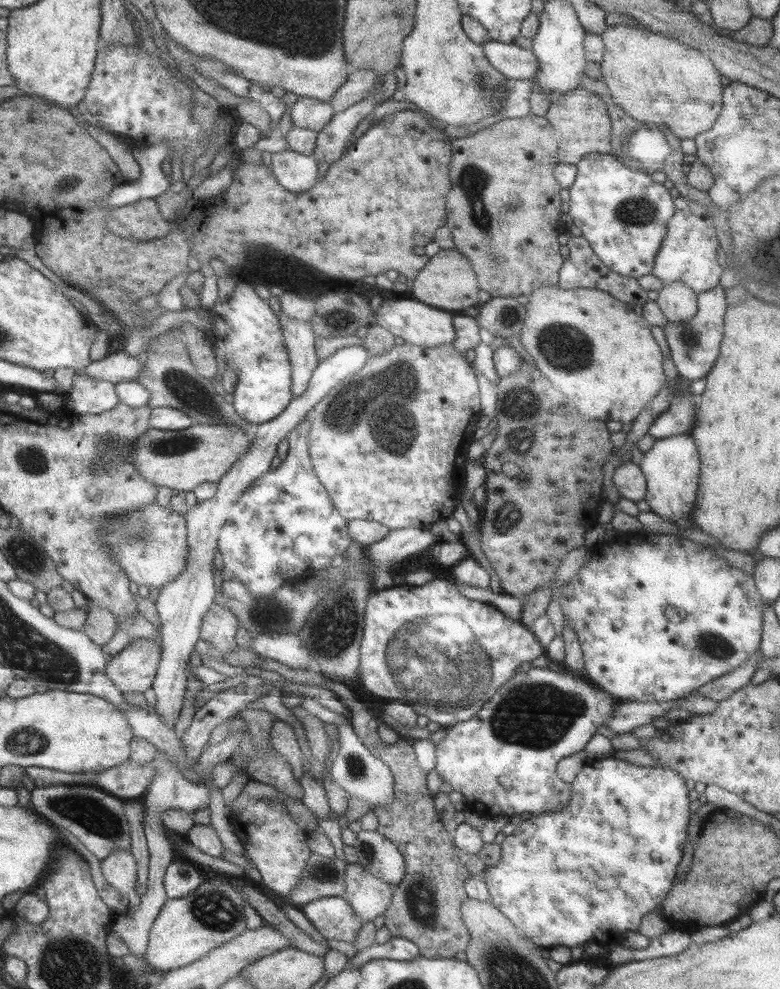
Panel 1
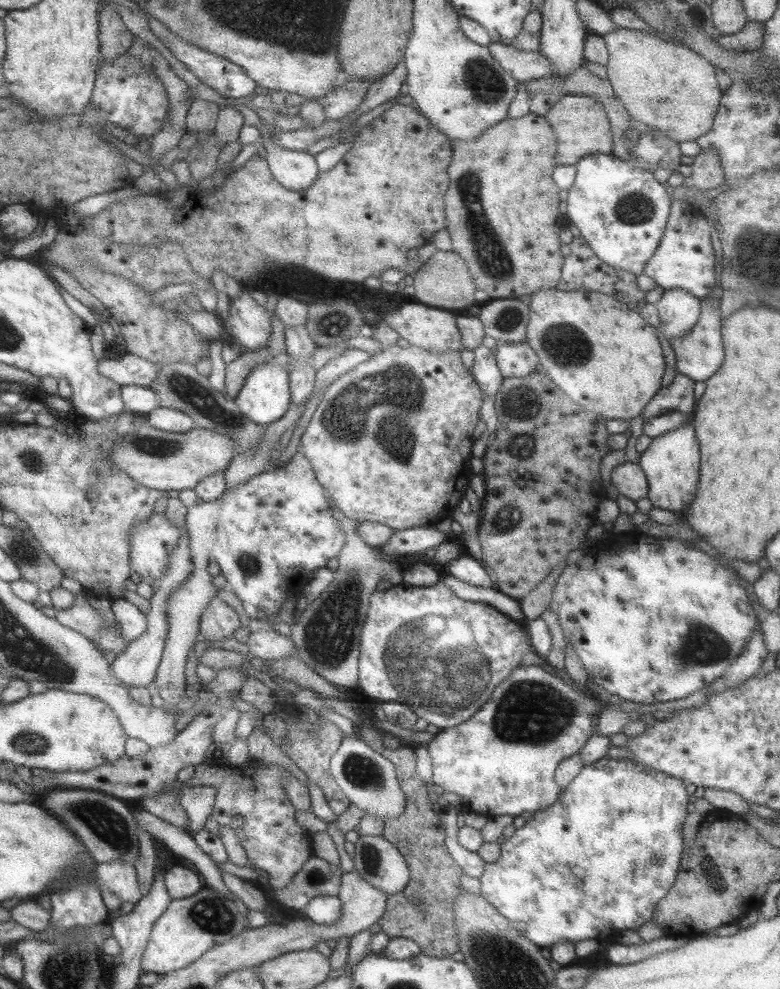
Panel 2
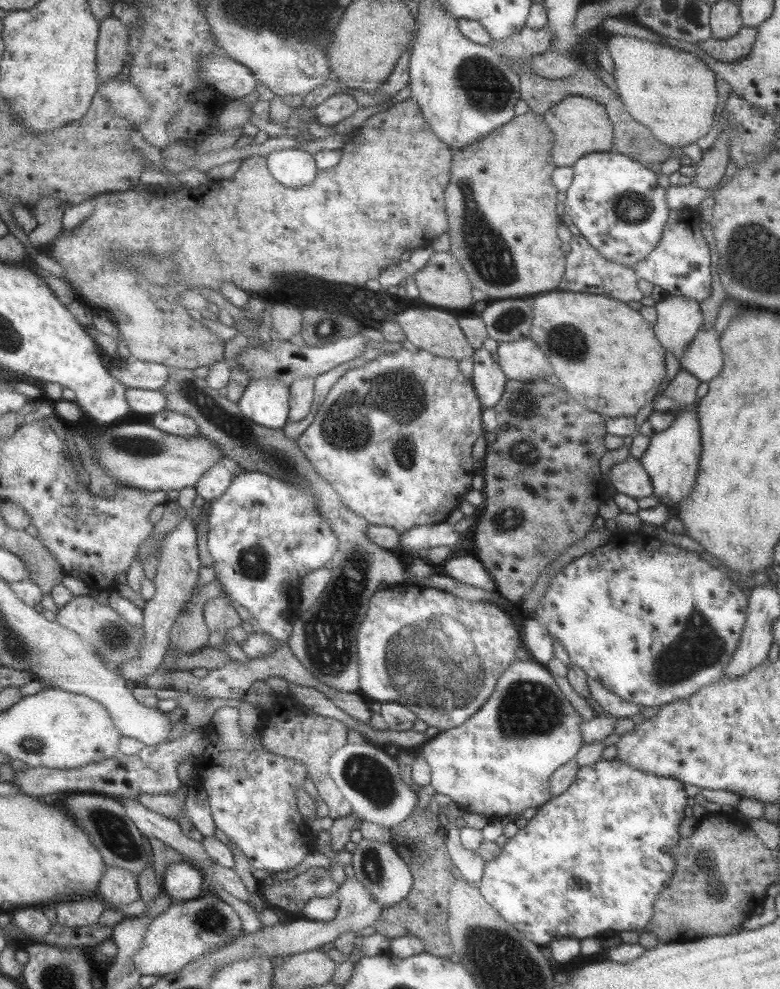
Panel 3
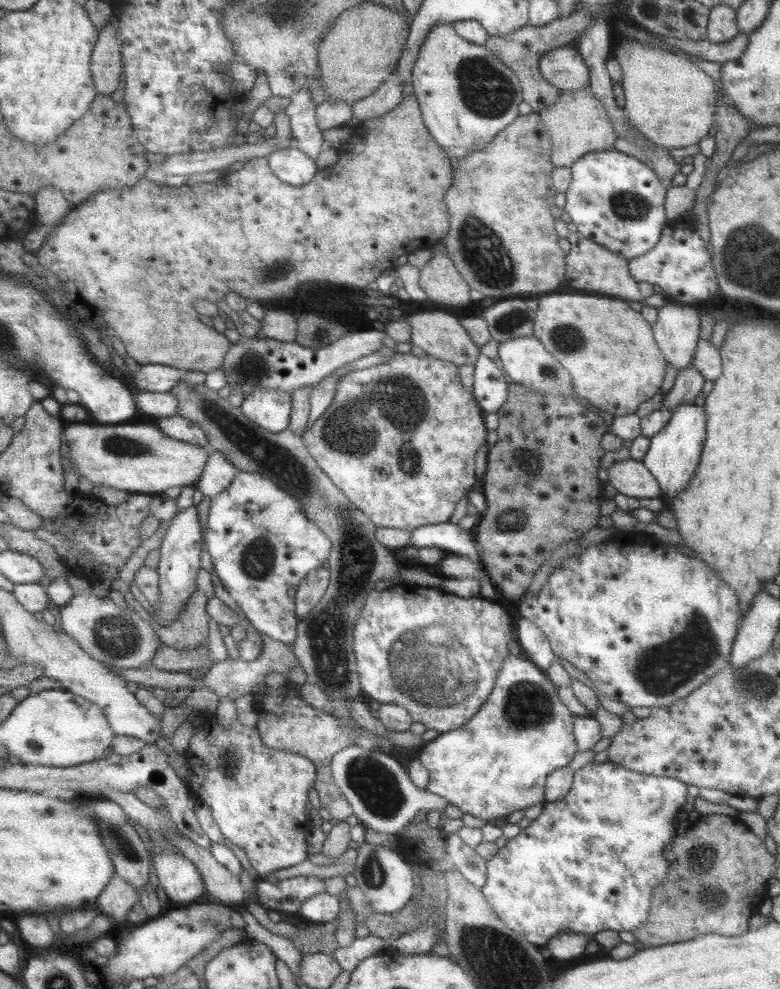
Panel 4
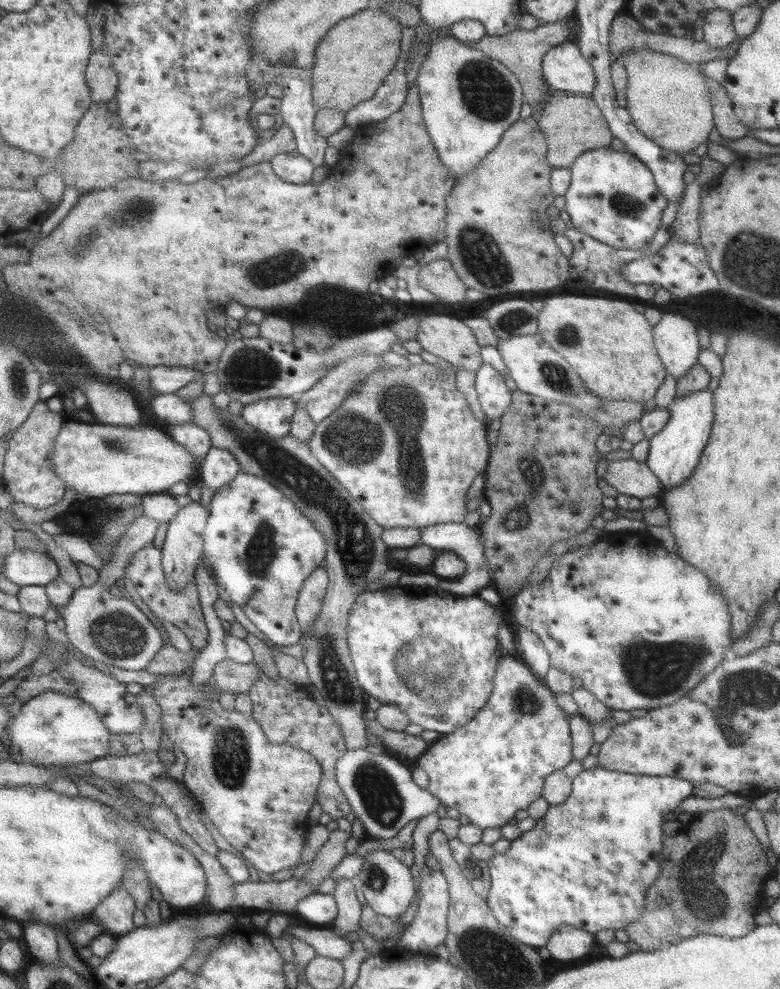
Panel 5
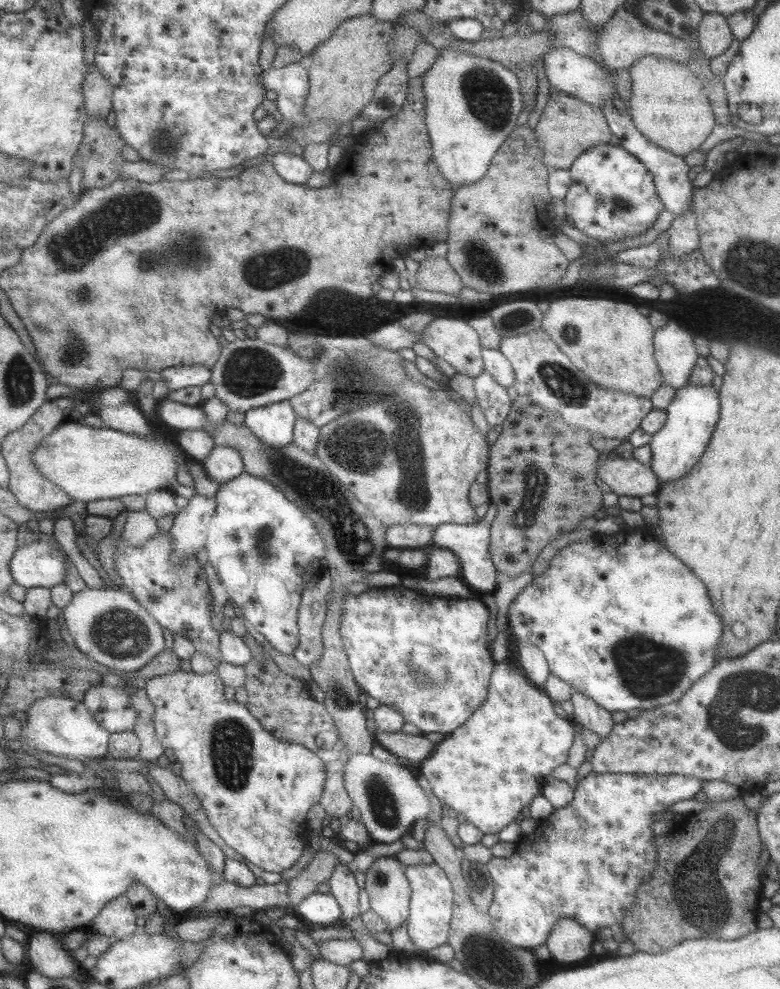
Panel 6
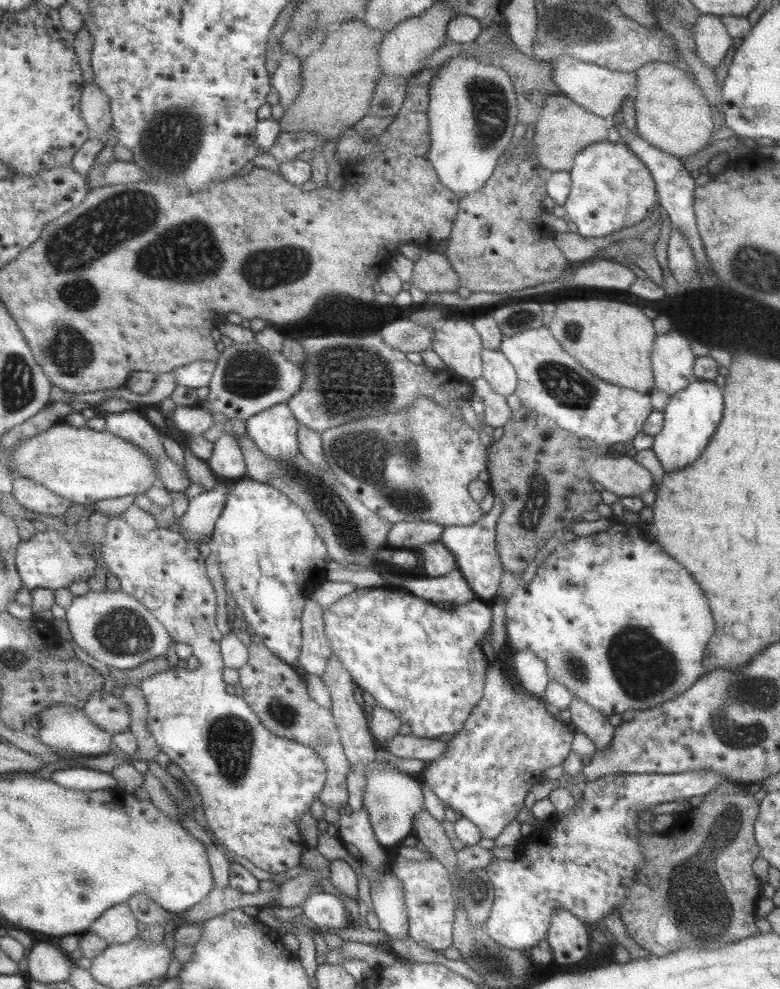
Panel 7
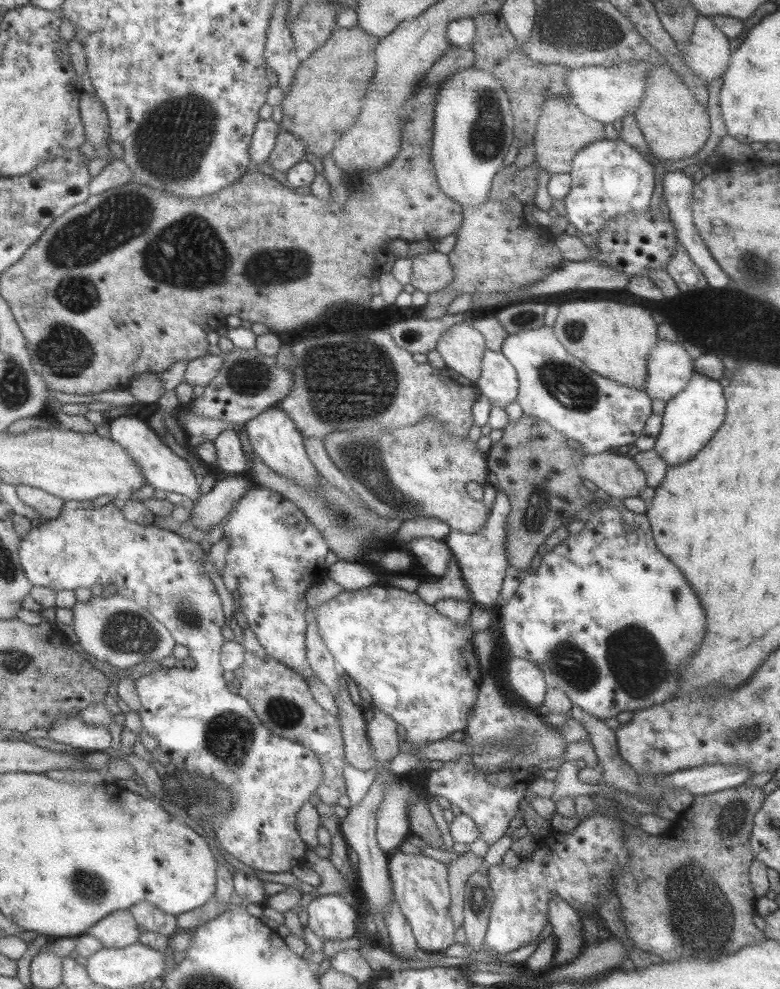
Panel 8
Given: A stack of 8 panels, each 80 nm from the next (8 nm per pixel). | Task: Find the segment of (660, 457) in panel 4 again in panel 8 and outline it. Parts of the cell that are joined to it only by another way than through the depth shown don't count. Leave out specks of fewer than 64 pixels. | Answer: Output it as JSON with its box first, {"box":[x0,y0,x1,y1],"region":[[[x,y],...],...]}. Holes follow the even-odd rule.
{"box":[652,371,725,466],"region":[[[692,371],[692,377],[682,391],[664,406],[662,425],[652,448],[668,466],[683,464],[693,458],[709,442],[724,419],[725,397],[716,380]]]}

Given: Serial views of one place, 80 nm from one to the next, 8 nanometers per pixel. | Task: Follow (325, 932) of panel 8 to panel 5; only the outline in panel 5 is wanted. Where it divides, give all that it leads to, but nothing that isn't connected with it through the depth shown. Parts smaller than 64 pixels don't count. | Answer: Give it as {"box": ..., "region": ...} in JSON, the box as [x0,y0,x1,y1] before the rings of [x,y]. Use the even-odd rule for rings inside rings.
{"box":[294,892,338,927],"region":[[[319,892],[311,893],[296,902],[294,912],[301,918],[319,924],[323,927],[330,927],[332,920],[337,914],[338,908],[333,895]]]}

